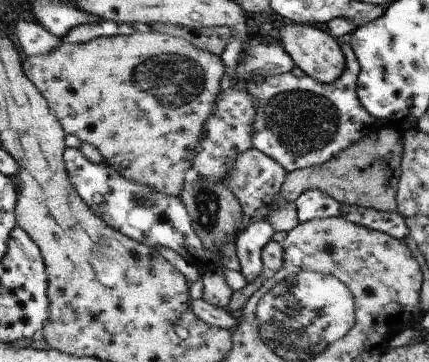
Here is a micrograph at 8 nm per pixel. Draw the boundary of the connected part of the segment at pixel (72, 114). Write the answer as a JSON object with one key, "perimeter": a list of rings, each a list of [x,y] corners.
{"perimeter":[[[151,31],[135,32],[132,35],[98,37],[81,44],[62,41],[61,45],[55,47],[49,55],[31,55],[23,63],[26,75],[30,77],[31,83],[34,83],[35,87],[38,87],[39,91],[42,92],[49,109],[59,119],[66,135],[75,135],[81,142],[94,145],[104,157],[104,160],[111,167],[115,167],[115,171],[119,171],[119,175],[123,175],[123,179],[131,179],[135,183],[147,185],[153,191],[159,191],[159,193],[165,193],[165,195],[171,195],[171,197],[180,197],[183,185],[185,185],[185,173],[191,168],[191,159],[195,157],[195,151],[199,149],[199,143],[201,143],[201,137],[203,137],[203,127],[205,127],[207,119],[211,117],[213,105],[215,105],[226,80],[225,67],[220,55],[213,55],[210,51],[197,49],[193,43],[187,43],[179,37]]]}

